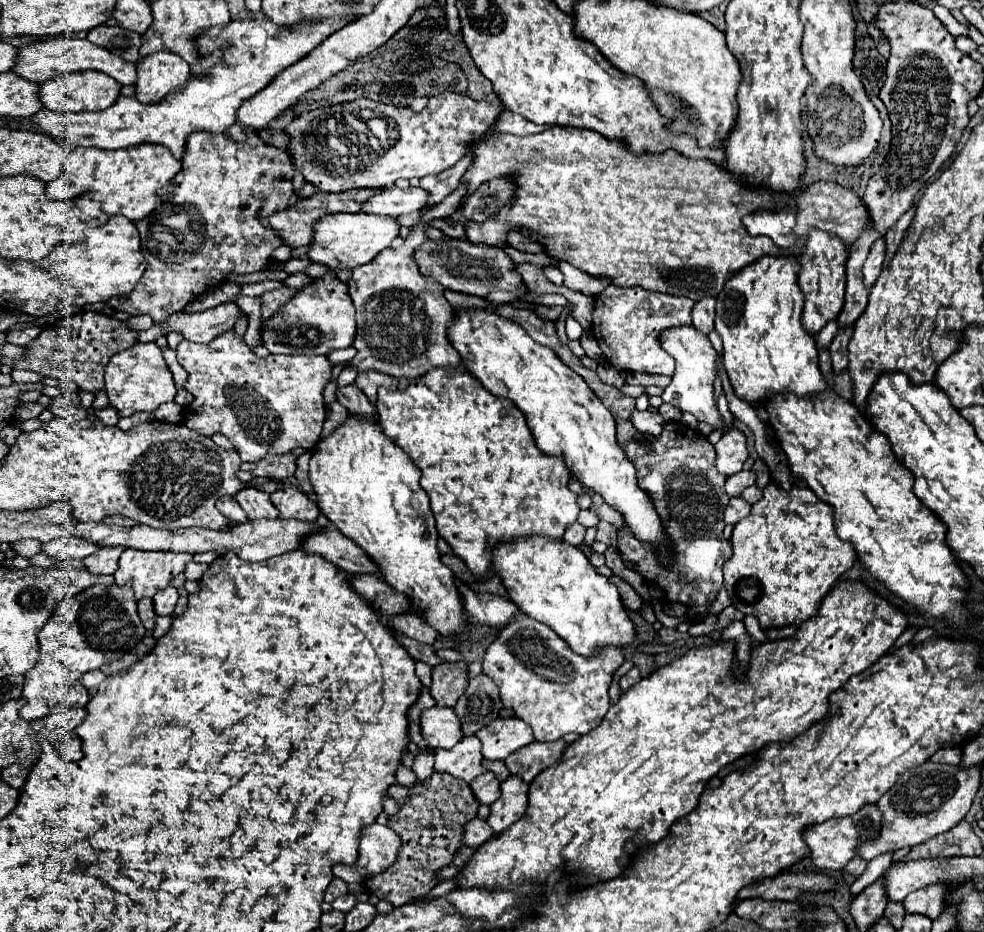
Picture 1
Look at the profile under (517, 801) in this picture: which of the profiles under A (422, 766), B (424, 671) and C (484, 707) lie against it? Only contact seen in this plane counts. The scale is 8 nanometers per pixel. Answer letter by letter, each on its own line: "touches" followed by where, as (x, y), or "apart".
A: apart
B: apart
C: apart

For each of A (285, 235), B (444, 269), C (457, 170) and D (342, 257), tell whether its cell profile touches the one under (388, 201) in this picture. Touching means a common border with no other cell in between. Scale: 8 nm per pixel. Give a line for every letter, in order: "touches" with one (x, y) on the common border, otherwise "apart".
A: touches (369, 198)
B: apart
C: touches (427, 193)
D: touches (377, 215)

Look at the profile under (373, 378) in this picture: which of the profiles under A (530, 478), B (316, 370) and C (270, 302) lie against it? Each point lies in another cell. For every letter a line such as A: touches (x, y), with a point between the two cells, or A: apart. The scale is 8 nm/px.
A: touches (383, 387)
B: apart
C: apart

